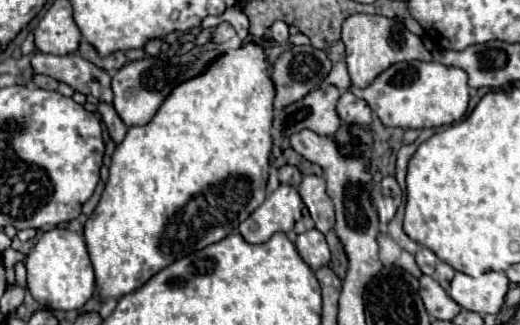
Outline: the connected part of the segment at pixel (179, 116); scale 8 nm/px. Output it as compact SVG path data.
M246 42L238 50L224 50L202 74L174 86L148 124L128 128L126 138L112 154L110 178L100 202L84 226L104 302L140 288L176 258L220 242L266 200L274 94L276 88L262 44Z

